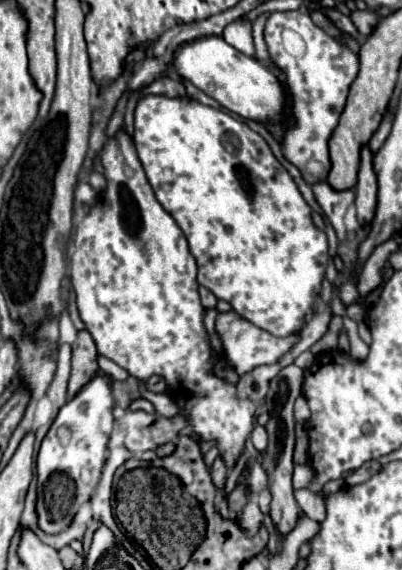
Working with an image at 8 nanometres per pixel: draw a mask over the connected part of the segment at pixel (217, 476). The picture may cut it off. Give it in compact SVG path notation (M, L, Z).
M217 457L210 469L210 475L214 485L217 489L221 489L221 487L225 484L225 477L227 477L228 469L225 469L225 463L221 459L221 457Z

